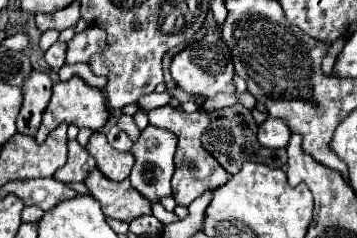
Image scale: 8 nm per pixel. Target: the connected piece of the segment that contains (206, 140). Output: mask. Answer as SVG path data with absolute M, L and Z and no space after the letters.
M234 105L228 109L216 109L210 113L210 125L202 133L204 149L230 173L238 173L244 161L264 163L268 167L284 167L286 165L286 151L282 149L264 149L256 139L258 123L254 121L252 113L244 105Z

